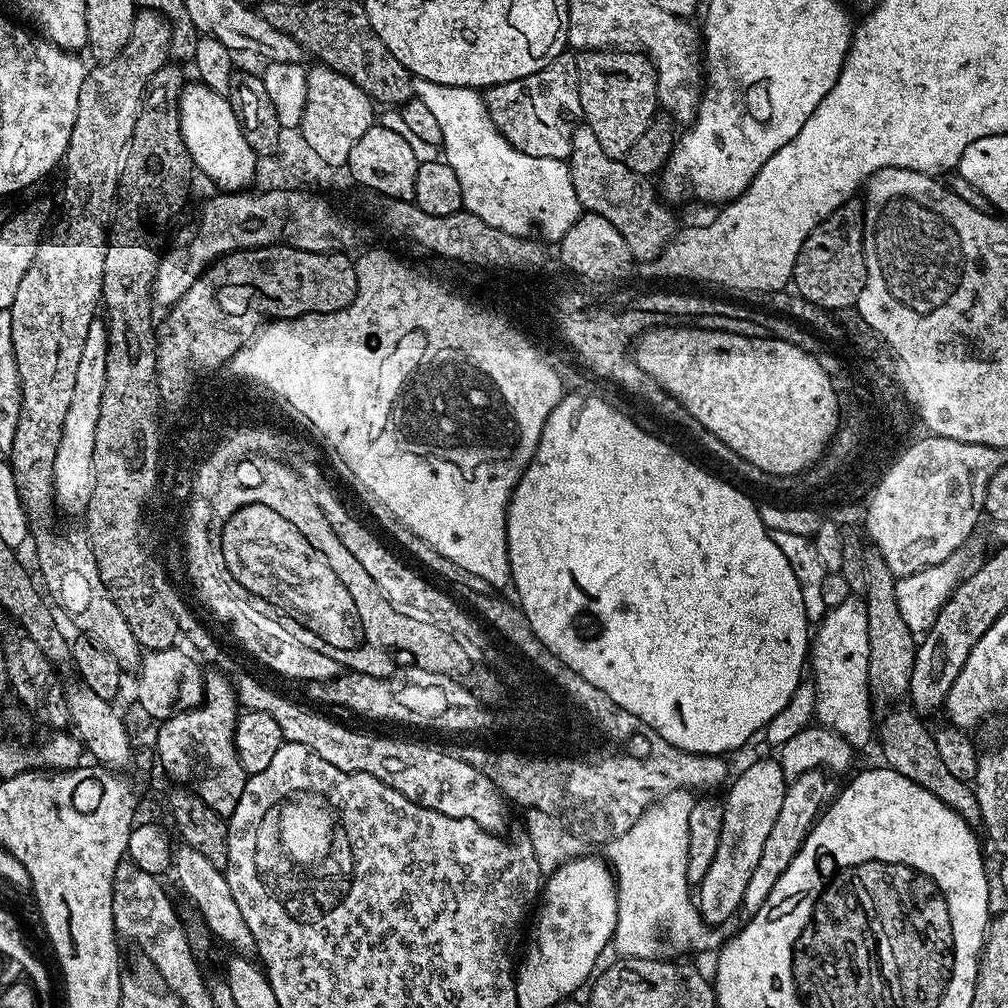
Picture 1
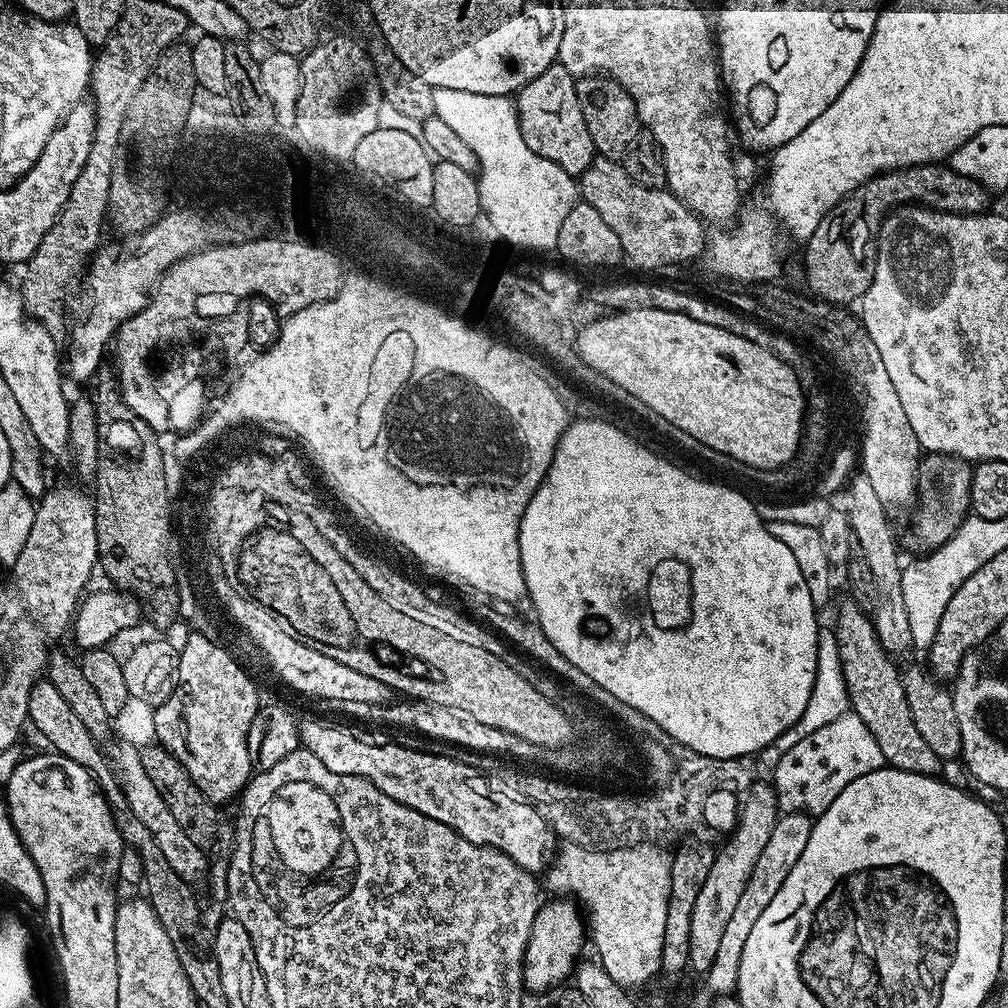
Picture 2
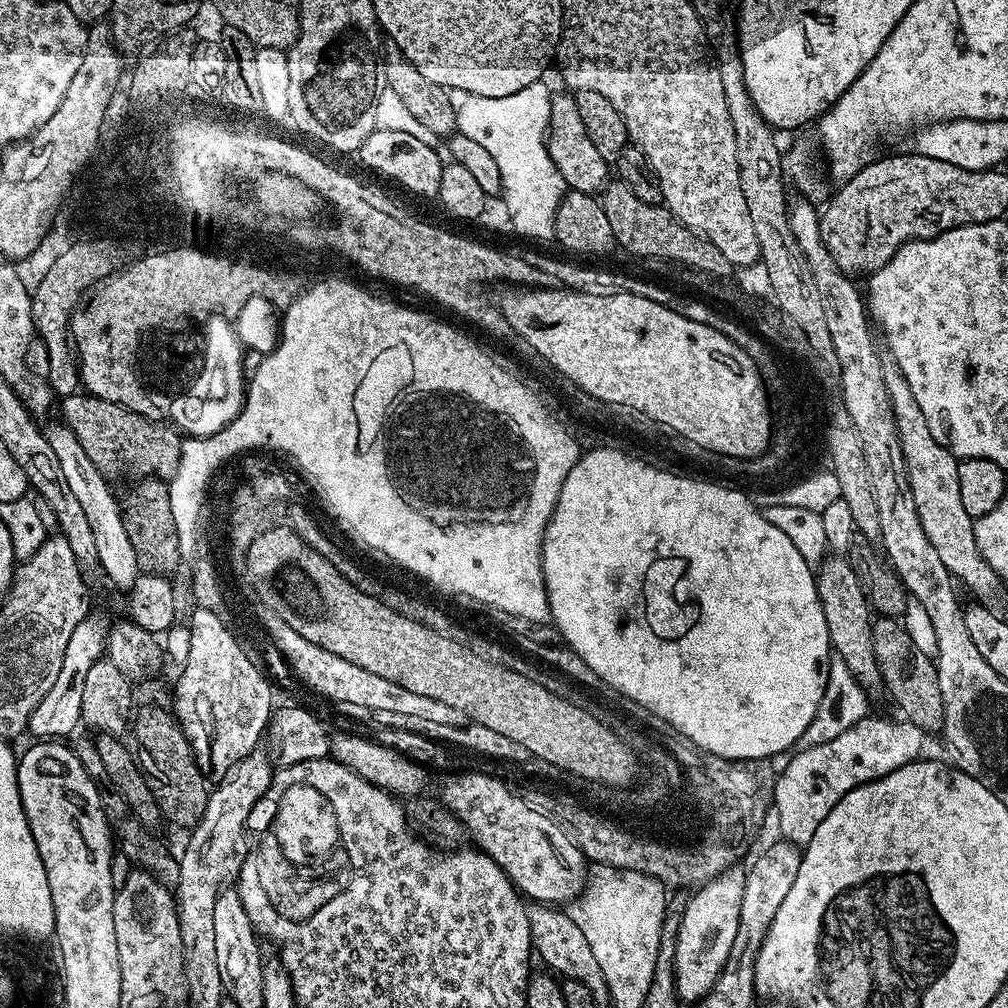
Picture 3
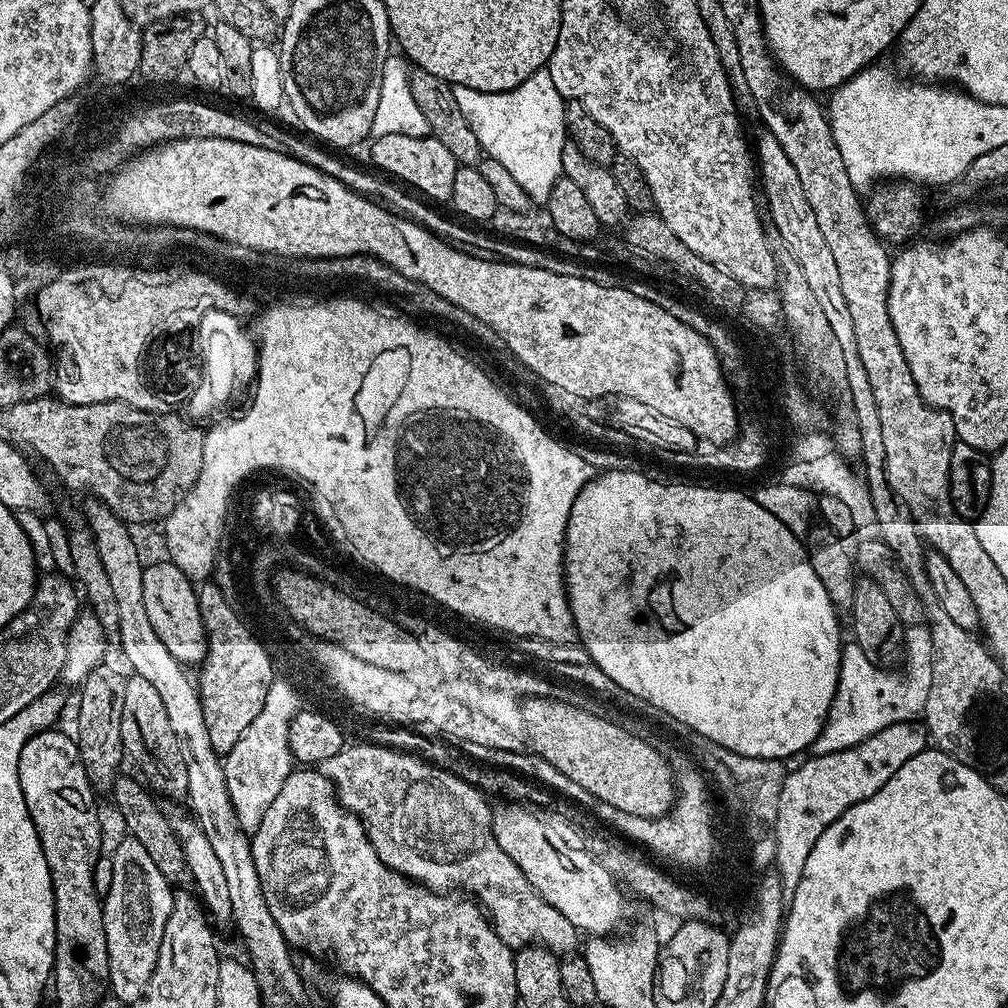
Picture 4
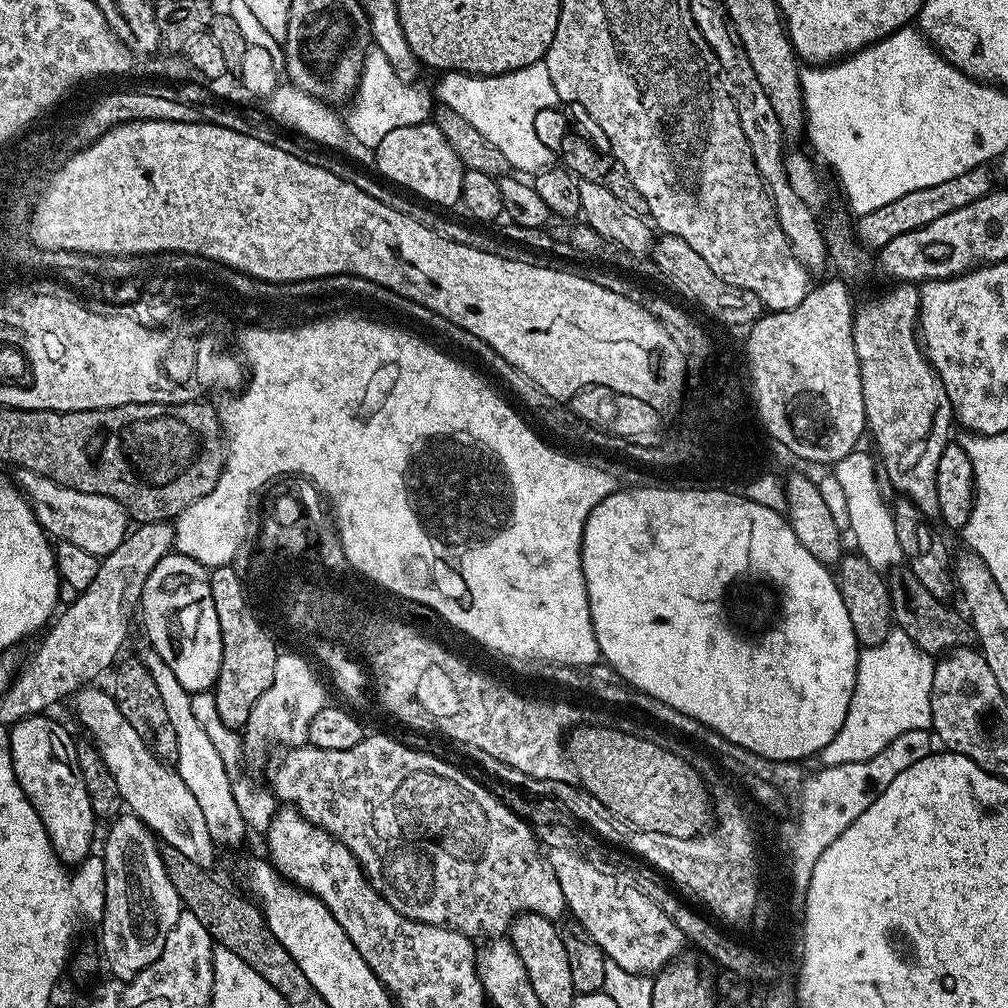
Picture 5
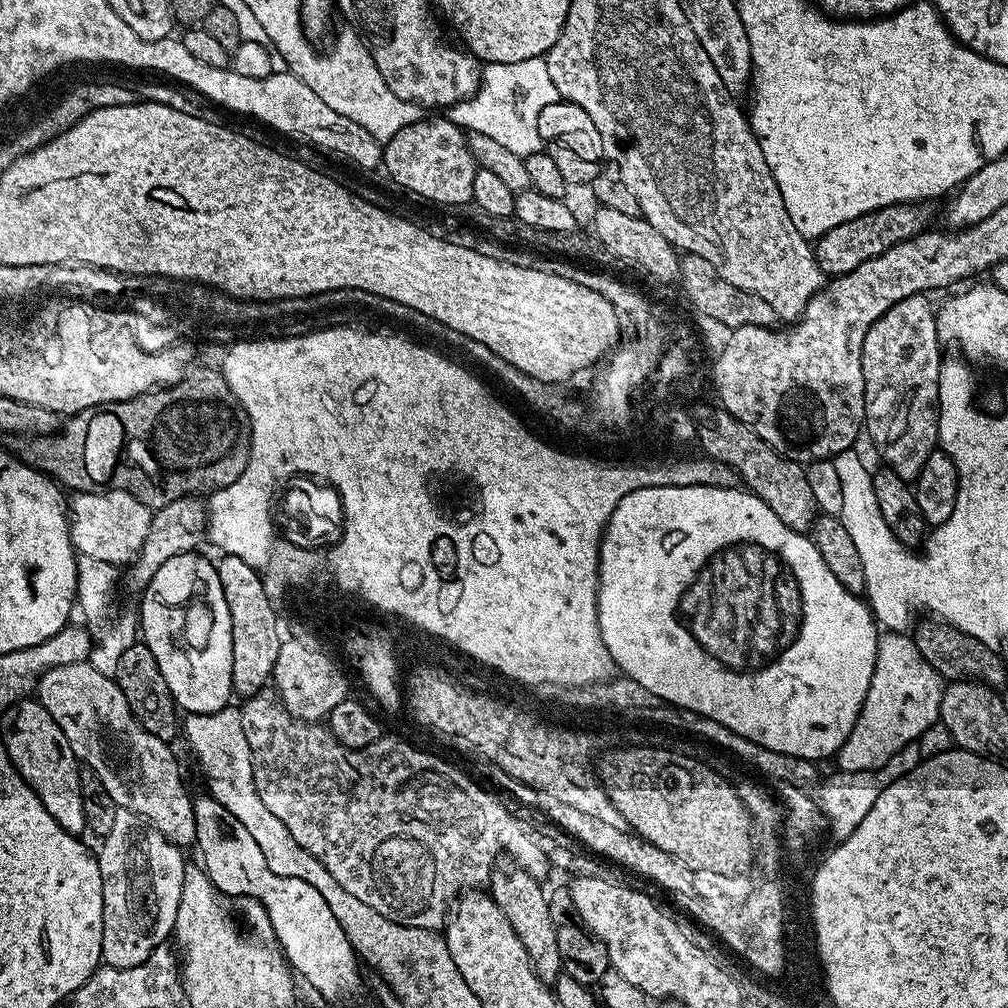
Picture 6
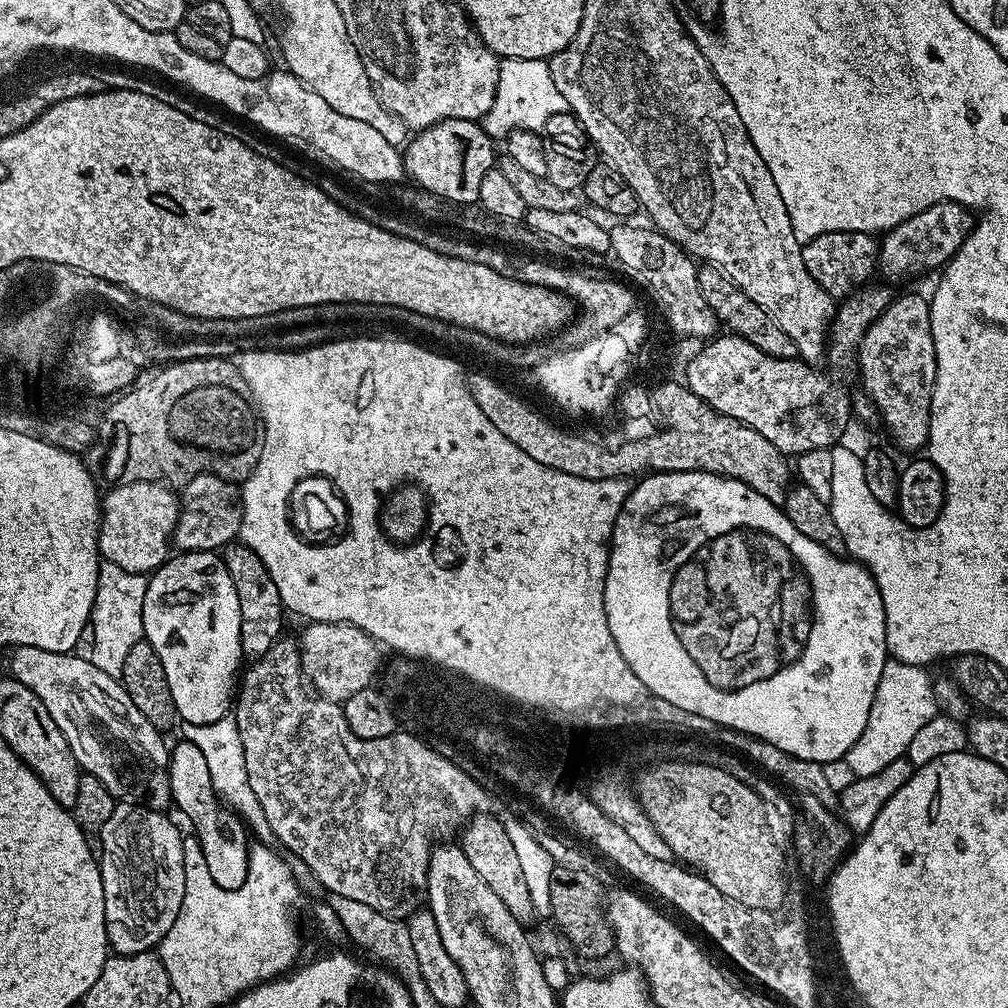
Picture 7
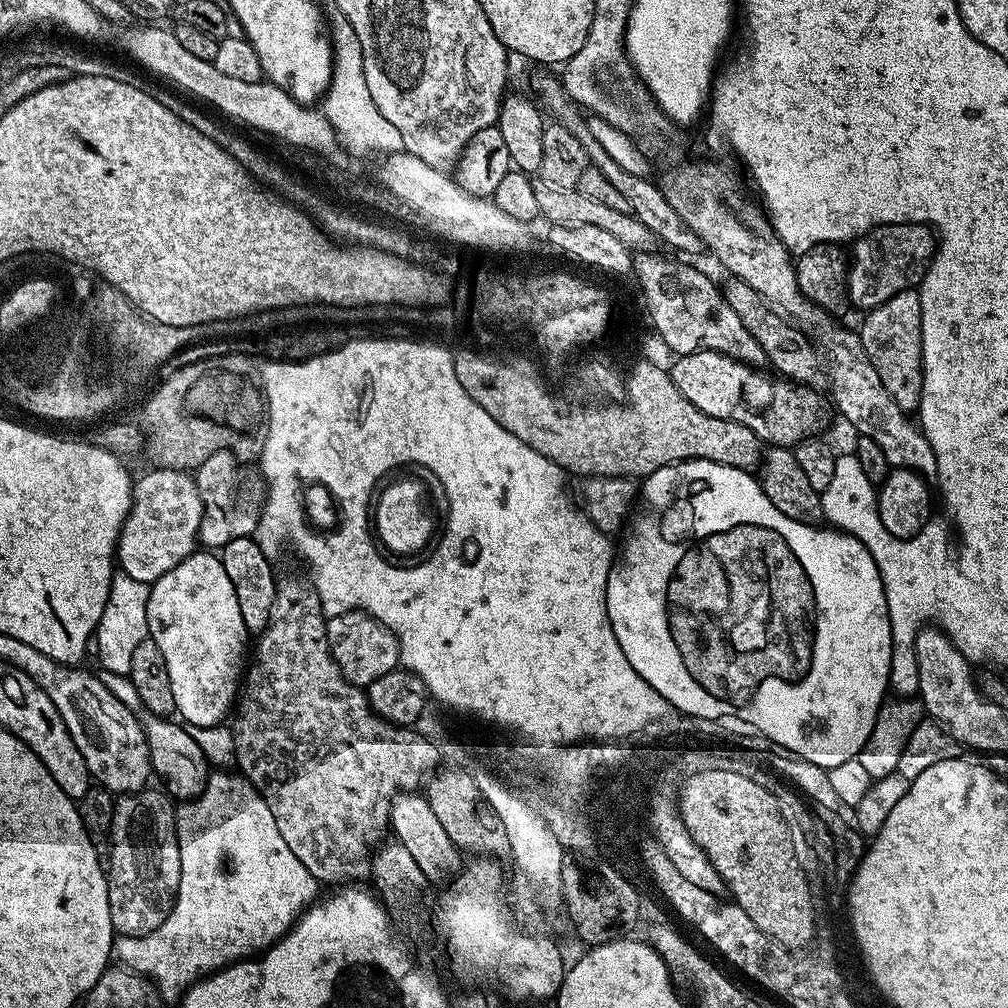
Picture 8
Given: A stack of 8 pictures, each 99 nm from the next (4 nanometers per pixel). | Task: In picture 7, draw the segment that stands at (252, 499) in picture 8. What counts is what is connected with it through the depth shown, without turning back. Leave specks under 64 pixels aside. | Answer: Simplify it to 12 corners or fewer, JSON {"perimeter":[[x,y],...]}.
{"perimeter":[[203,472],[183,485],[172,544],[216,552],[239,537],[240,488]]}

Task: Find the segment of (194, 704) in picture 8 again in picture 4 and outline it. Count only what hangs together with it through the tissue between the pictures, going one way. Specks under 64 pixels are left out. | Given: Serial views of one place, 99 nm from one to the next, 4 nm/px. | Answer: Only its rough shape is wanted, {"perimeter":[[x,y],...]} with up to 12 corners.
{"perimeter":[[176,564],[144,570],[146,615],[178,663],[208,652],[197,589]]}

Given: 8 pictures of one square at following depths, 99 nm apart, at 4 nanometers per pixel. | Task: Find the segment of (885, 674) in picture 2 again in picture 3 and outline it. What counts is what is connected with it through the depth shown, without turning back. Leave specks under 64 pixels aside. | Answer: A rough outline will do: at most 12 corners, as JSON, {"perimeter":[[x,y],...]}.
{"perimeter":[[847,555],[815,574],[833,653],[881,691],[874,613]]}

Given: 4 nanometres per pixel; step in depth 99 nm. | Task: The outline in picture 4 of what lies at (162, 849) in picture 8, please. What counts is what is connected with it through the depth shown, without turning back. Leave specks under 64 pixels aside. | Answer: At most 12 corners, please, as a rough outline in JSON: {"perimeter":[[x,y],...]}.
{"perimeter":[[131,834],[102,896],[108,987],[148,990],[174,888]]}

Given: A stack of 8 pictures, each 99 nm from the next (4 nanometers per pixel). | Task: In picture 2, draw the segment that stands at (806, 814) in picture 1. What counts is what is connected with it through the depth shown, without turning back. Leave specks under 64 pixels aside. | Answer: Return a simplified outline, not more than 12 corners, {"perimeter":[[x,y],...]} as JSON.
{"perimeter":[[777,819],[703,977],[735,993],[742,946],[802,858],[813,821]]}

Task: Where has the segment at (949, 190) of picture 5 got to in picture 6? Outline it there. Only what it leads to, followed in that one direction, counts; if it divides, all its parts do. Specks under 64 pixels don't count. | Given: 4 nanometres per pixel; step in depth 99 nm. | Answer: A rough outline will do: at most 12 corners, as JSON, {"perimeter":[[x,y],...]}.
{"perimeter":[[927,200],[882,206],[826,230],[821,272],[841,276],[927,231]]}

